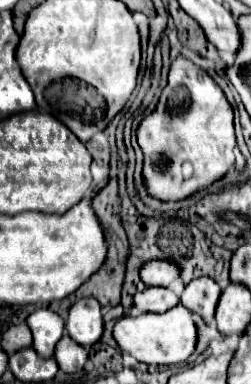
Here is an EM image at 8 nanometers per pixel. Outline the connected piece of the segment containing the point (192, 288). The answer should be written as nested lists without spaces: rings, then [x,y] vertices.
[[[210,277],[192,279],[182,291],[182,305],[198,313],[208,323],[214,317],[214,309],[216,309],[220,291],[222,287]]]

